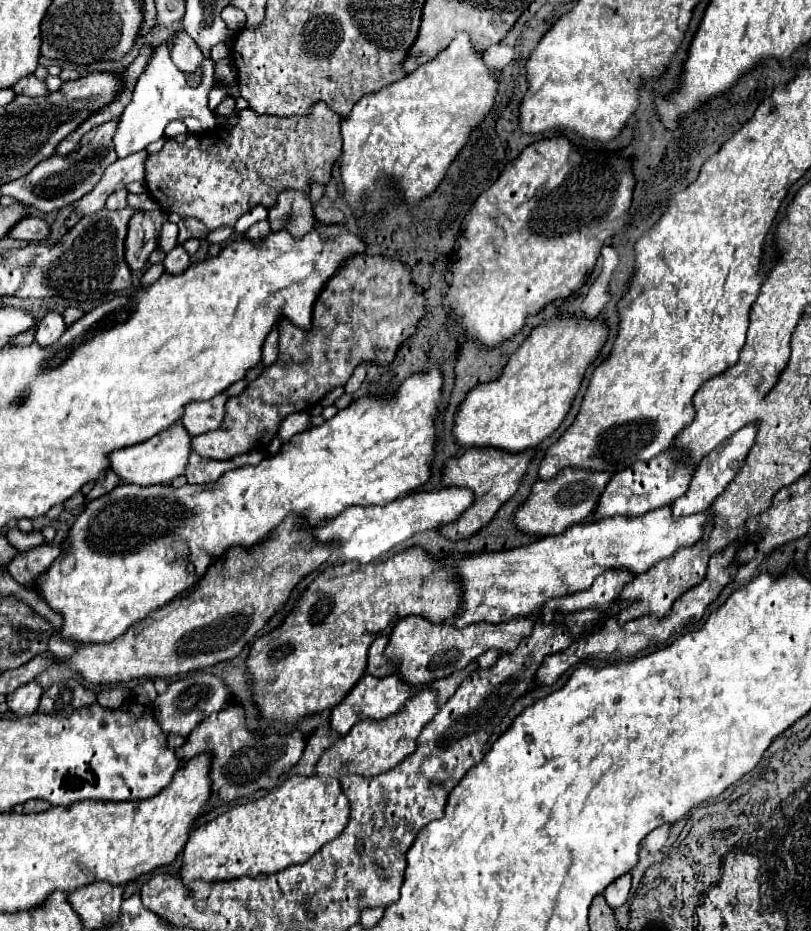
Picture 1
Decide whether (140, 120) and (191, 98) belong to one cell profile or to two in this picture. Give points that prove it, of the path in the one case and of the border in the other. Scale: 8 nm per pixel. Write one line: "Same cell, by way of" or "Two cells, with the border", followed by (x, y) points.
Same cell, by way of (168, 112)

